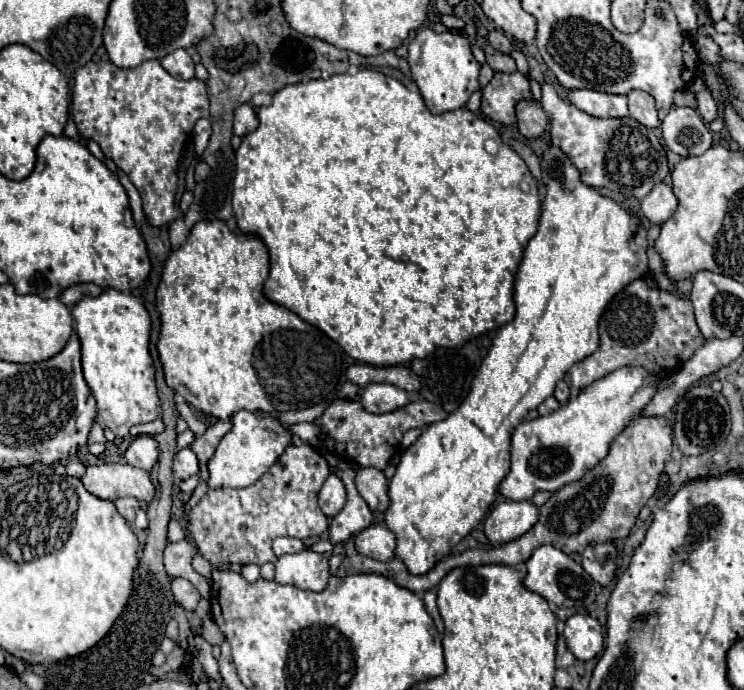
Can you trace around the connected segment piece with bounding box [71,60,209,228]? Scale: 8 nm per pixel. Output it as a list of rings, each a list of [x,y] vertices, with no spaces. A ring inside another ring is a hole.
[[[111,60],[87,62],[75,74],[71,110],[73,122],[79,130],[79,142],[83,144],[83,140],[95,140],[101,146],[103,154],[129,176],[129,180],[141,194],[143,212],[151,226],[163,228],[183,218],[183,212],[177,206],[177,166],[189,130],[193,130],[199,118],[209,118],[209,94],[205,82],[197,78],[177,80],[161,68],[159,60],[145,60],[137,68],[119,68]]]

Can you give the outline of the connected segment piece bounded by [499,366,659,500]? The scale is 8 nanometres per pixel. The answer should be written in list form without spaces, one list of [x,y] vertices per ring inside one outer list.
[[[625,366],[597,380],[559,410],[521,422],[511,436],[511,470],[503,478],[499,492],[507,500],[531,500],[537,490],[557,492],[565,484],[579,480],[607,456],[611,440],[645,408],[657,392],[657,380],[643,368]]]

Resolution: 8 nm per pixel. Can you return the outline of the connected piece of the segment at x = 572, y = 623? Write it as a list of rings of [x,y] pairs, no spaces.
[[[575,614],[565,624],[565,640],[577,660],[591,660],[603,650],[603,628],[589,614]]]

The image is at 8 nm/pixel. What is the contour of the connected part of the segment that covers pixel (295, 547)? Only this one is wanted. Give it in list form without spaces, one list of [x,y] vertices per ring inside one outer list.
[[[275,538],[273,540],[273,552],[275,556],[283,556],[283,554],[295,554],[301,552],[305,546],[299,538]]]

